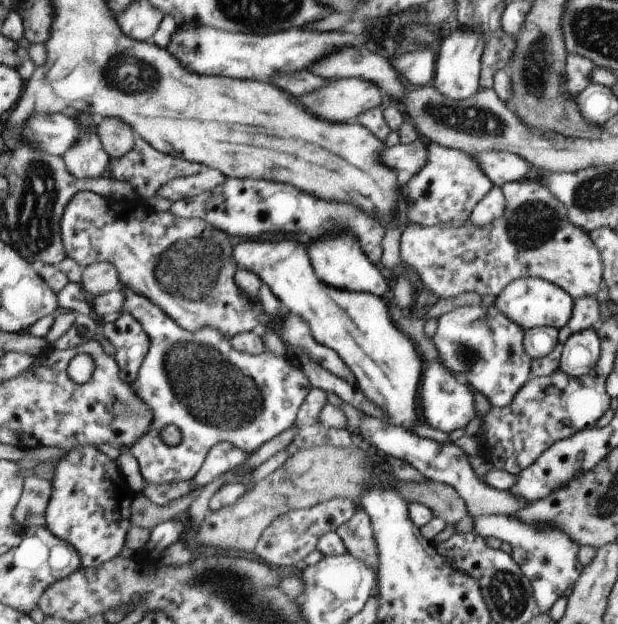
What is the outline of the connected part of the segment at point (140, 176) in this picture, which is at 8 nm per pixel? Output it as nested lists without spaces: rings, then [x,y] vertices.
[[[137,136],[136,145],[127,156],[119,157],[119,159],[110,159],[110,173],[119,181],[127,181],[135,187],[137,196],[141,201],[147,203],[153,196],[157,195],[157,191],[178,177],[187,177],[198,174],[205,169],[201,163],[192,162],[182,157],[173,157],[172,155],[163,153],[155,149],[150,143],[147,143],[141,136]]]

